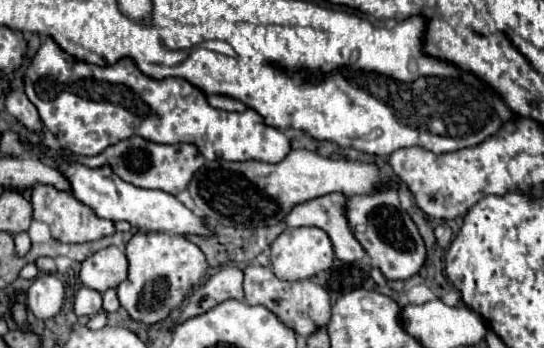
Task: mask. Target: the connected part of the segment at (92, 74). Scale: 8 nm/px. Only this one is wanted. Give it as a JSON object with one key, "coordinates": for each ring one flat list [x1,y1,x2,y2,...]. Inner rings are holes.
{"coordinates":[[51,37,45,39,37,55,33,57,29,69,25,71,25,93,29,101,37,107,43,125,57,137,61,149,69,149,75,155,97,155,105,147,127,139,131,135,141,135,155,143,193,143,207,160,225,159,225,161,263,161,279,163,291,151,287,135,275,127,263,123,263,117,253,109,243,113,229,113,215,109,207,103,205,95,185,79,167,77,151,79,137,69,131,57,119,59,115,65,99,67,89,63,79,63,75,57,65,53]]}

